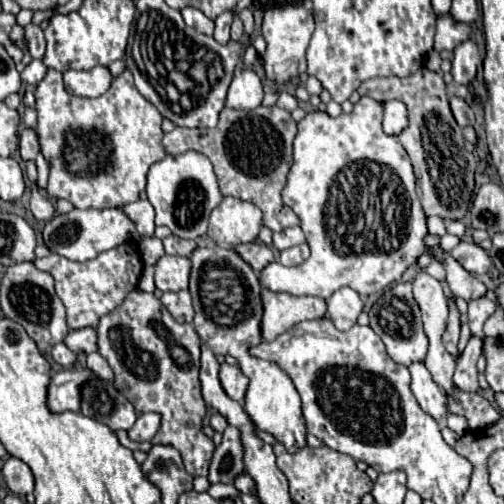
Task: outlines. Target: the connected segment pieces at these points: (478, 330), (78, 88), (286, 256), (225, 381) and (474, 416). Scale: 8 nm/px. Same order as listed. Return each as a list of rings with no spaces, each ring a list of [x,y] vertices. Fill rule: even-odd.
[[[475,299],[469,303],[469,327],[473,335],[479,335],[481,339],[485,339],[483,335],[483,323],[495,313],[497,305],[489,299]]]
[[[93,67],[91,71],[67,71],[63,77],[67,91],[79,97],[99,97],[111,87],[113,81],[107,67]]]
[[[303,243],[303,245],[297,245],[297,247],[285,249],[285,251],[281,253],[279,261],[281,261],[283,265],[299,265],[299,263],[303,263],[307,257],[309,257],[309,245]]]
[[[223,363],[219,377],[221,377],[221,385],[223,385],[225,393],[227,393],[231,399],[243,403],[245,393],[247,393],[247,383],[249,383],[249,379],[241,373],[241,369],[239,369],[237,365],[227,365],[227,363]]]
[[[457,387],[453,389],[453,395],[449,395],[449,413],[467,417],[471,429],[483,429],[501,417],[485,397],[479,393],[463,393]]]

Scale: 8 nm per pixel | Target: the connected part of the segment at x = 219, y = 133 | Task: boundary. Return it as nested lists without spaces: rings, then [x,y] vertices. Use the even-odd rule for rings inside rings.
[[[259,105],[253,111],[237,111],[237,109],[225,107],[221,111],[217,127],[213,127],[213,129],[175,127],[171,133],[165,133],[163,147],[171,155],[179,155],[179,153],[185,153],[189,149],[195,149],[195,151],[207,155],[215,167],[215,175],[219,179],[219,187],[221,187],[223,197],[231,195],[231,197],[255,203],[263,211],[263,225],[269,227],[271,231],[283,231],[287,227],[299,225],[299,217],[291,211],[291,207],[283,205],[283,199],[281,199],[281,191],[287,183],[287,173],[291,169],[291,163],[293,163],[293,139],[295,139],[295,135],[297,135],[297,123],[293,121],[291,113],[285,109],[279,109],[277,105],[273,105],[273,107]]]

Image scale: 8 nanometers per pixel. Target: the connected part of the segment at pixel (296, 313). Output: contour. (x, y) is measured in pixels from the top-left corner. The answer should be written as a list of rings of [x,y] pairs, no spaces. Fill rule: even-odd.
[[[263,289],[263,307],[265,313],[261,331],[265,341],[273,341],[301,321],[321,319],[327,311],[327,305],[321,297],[295,297],[267,289]]]

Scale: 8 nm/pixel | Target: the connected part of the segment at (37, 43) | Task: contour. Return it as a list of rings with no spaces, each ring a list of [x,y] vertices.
[[[27,25],[23,29],[23,43],[25,43],[25,49],[31,53],[33,59],[41,59],[45,55],[45,37],[43,37],[43,31],[41,27],[37,25]]]

